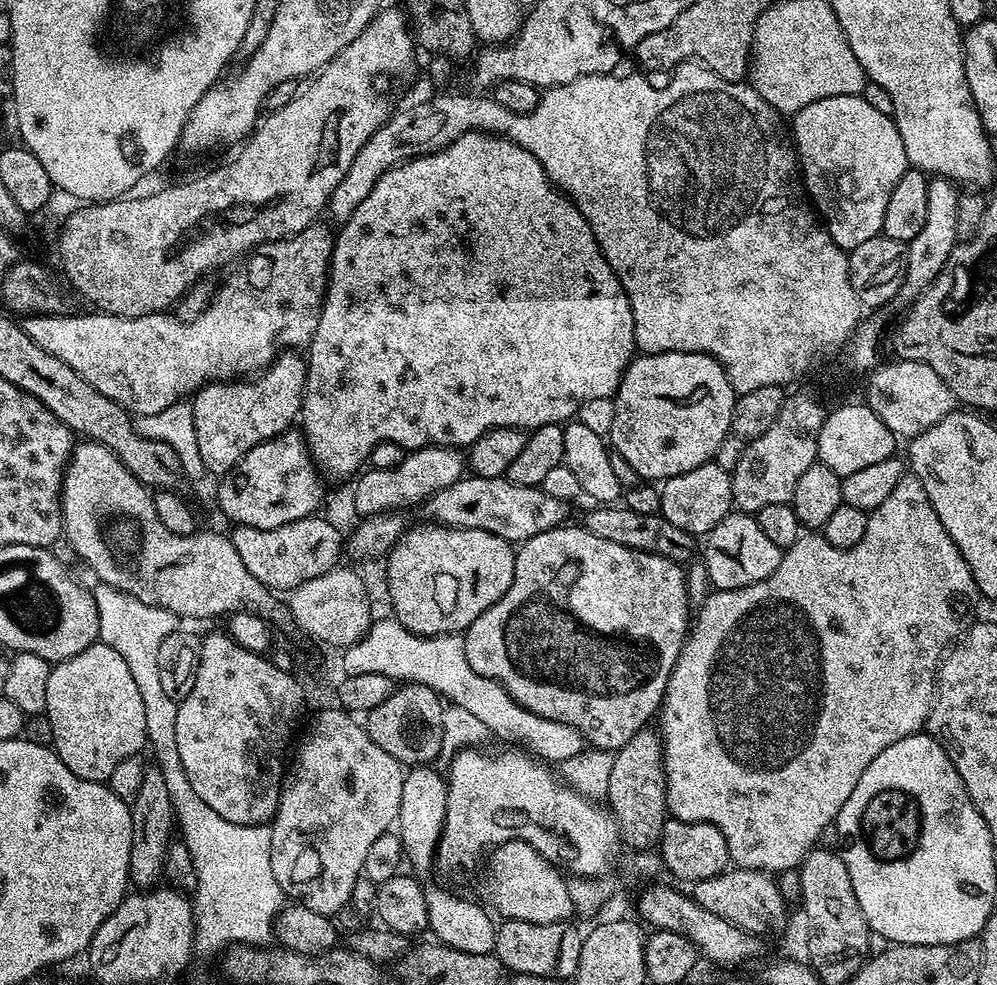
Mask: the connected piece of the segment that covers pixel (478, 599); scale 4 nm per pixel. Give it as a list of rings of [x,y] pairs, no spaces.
[[[427,523],[409,527],[386,553],[388,600],[396,611],[394,619],[414,634],[460,634],[472,625],[478,614],[490,610],[510,590],[516,554],[513,545],[498,538],[498,534]]]

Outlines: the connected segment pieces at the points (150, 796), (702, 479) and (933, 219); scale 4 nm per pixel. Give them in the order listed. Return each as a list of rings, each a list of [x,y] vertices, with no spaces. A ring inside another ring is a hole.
[[[159,766],[144,769],[142,786],[130,801],[132,809],[132,841],[130,842],[130,866],[128,879],[136,890],[151,890],[161,883],[164,876],[168,845],[174,840],[174,825],[177,823],[174,806],[171,804],[167,780],[162,778]]]
[[[715,462],[703,464],[694,470],[686,470],[686,474],[678,474],[674,478],[663,481],[658,489],[660,493],[659,515],[664,516],[666,522],[674,522],[674,526],[679,526],[697,538],[707,537],[708,533],[714,530],[714,526],[718,526],[718,522],[722,522],[722,518],[726,518],[734,508],[731,475],[717,466]]]
[[[932,178],[928,181],[926,190],[926,223],[922,230],[914,234],[912,240],[907,241],[908,257],[904,267],[902,286],[898,290],[894,304],[907,309],[916,303],[926,290],[926,286],[939,278],[940,271],[946,265],[950,252],[958,243],[958,198],[960,192],[951,180]]]

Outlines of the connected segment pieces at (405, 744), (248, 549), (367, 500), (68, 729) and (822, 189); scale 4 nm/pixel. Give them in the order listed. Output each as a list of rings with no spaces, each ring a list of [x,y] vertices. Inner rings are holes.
[[[404,682],[390,694],[390,698],[386,698],[386,702],[378,702],[374,710],[366,713],[366,729],[370,738],[403,766],[428,766],[442,750],[445,707],[441,696],[426,685]]]
[[[313,514],[290,522],[286,526],[278,526],[274,530],[258,530],[254,526],[235,525],[231,529],[230,535],[234,542],[234,550],[246,562],[246,570],[258,578],[267,588],[272,589],[277,594],[288,594],[298,586],[302,586],[308,579],[318,578],[319,575],[326,574],[330,569],[337,567],[341,563],[340,551],[346,548],[346,540],[340,537],[340,532],[328,520],[323,520],[320,514]]]
[[[418,448],[409,451],[398,462],[398,466],[390,466],[390,470],[369,467],[355,477],[356,485],[352,488],[352,508],[357,517],[382,516],[400,514],[403,508],[412,508],[415,504],[423,505],[434,494],[446,490],[446,486],[454,486],[466,475],[466,456],[459,448]]]
[[[99,642],[82,650],[82,654],[74,654],[74,658],[66,658],[53,667],[50,682],[46,682],[44,712],[50,718],[50,726],[54,726],[56,755],[66,762],[66,766],[70,766],[70,770],[74,770],[74,774],[78,774],[80,780],[107,782],[122,761],[140,756],[148,744],[146,706],[142,706],[142,693],[130,675],[130,666],[126,666],[126,658],[122,658],[118,650]]]
[[[839,95],[812,102],[796,112],[790,124],[790,132],[793,144],[796,145],[798,168],[805,193],[817,210],[831,240],[849,252],[867,239],[881,235],[890,194],[894,192],[899,178],[910,167],[895,120],[879,113],[866,102],[863,95]]]

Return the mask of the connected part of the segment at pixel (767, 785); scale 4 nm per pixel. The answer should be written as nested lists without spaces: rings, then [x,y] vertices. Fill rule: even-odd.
[[[906,474],[890,498],[868,513],[868,525],[862,542],[850,550],[838,550],[826,542],[822,534],[801,534],[798,542],[781,555],[778,570],[762,582],[754,582],[741,588],[722,588],[703,597],[700,613],[695,613],[694,623],[680,647],[674,670],[664,691],[664,703],[658,713],[660,741],[664,743],[664,773],[666,774],[666,802],[671,819],[682,822],[706,822],[722,830],[726,838],[728,859],[735,867],[753,868],[759,872],[781,874],[787,868],[799,869],[806,854],[821,843],[820,835],[831,829],[836,816],[846,806],[846,798],[854,794],[858,778],[866,774],[866,766],[886,750],[907,736],[917,735],[927,725],[928,715],[936,690],[936,674],[940,661],[949,648],[960,639],[973,619],[972,611],[981,595],[966,566],[966,558],[954,546],[954,538],[946,534],[942,518],[930,506],[922,482]]]

